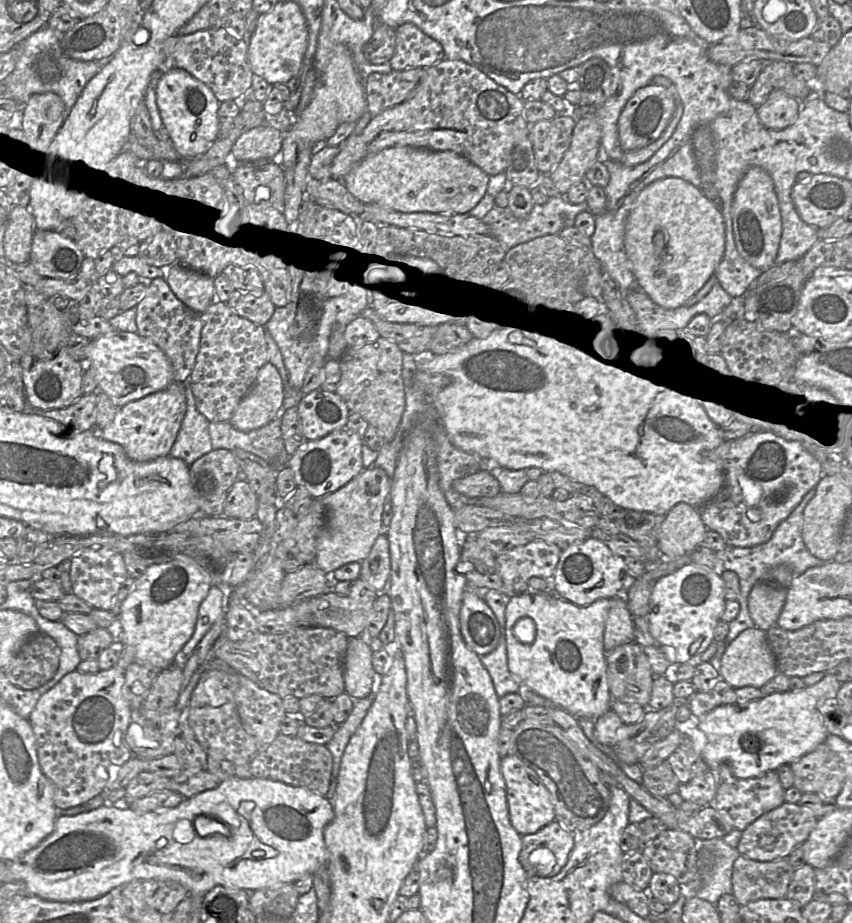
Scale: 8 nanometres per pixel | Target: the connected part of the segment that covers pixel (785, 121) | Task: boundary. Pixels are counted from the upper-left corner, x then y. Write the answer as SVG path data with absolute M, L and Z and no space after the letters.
M774 89L756 111L759 120L766 128L782 130L796 121L800 103L800 100L788 95L783 90Z

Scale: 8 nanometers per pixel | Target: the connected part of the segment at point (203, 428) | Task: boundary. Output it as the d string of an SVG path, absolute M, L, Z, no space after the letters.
M190 376L182 385L186 397L186 413L169 455L183 460L190 467L197 459L211 452L213 447L209 433L210 422L197 410Z

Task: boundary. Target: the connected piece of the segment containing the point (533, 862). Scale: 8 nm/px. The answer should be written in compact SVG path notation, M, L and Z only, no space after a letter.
M553 820L536 833L521 835L519 861L528 878L552 877L566 865L573 848L573 833Z

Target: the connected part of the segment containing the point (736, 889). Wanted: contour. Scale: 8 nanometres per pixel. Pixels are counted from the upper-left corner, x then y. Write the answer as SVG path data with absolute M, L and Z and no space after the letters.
M739 854L733 868L733 894L741 907L763 899L783 899L795 870L786 858L755 861Z

